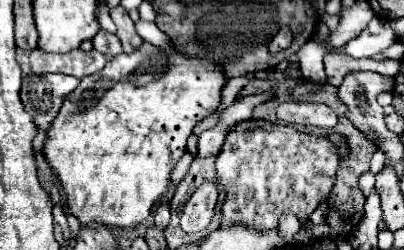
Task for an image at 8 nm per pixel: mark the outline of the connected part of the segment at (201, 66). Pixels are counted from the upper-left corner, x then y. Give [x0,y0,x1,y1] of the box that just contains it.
[44,43,226,227]

